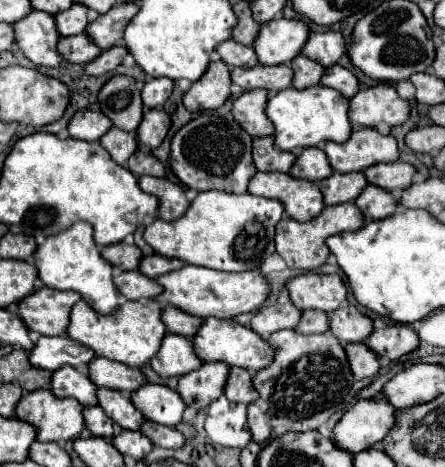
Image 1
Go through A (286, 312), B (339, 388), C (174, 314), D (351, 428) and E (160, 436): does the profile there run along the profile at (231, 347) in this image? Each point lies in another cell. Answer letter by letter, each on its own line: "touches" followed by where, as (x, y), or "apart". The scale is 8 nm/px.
A: touches (258, 333)
B: touches (272, 358)
C: touches (198, 329)
D: apart
E: apart

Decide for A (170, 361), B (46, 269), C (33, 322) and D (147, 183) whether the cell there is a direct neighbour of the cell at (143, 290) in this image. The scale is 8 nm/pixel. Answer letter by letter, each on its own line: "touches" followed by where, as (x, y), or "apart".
A: apart
B: touches (116, 285)
C: apart
D: apart

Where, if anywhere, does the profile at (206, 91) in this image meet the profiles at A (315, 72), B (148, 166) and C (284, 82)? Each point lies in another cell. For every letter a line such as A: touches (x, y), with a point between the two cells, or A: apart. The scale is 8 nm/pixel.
A: apart
B: apart
C: touches (230, 76)

